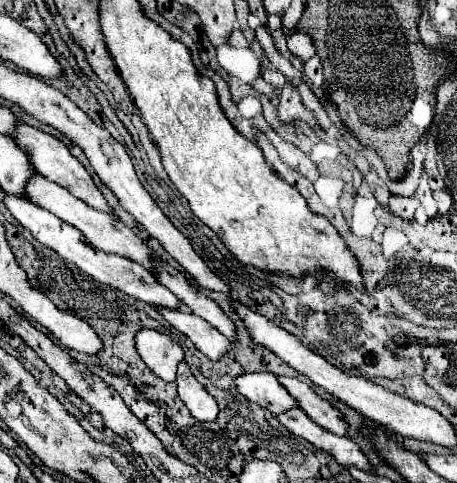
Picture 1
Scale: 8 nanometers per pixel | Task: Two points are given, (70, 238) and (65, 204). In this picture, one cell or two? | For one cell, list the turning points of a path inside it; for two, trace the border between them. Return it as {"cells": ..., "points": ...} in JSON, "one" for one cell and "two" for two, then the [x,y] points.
{"cells":"two","points":[[47,211],[57,215],[58,219],[61,219],[64,223],[69,223],[72,227],[75,227],[89,243]]}

